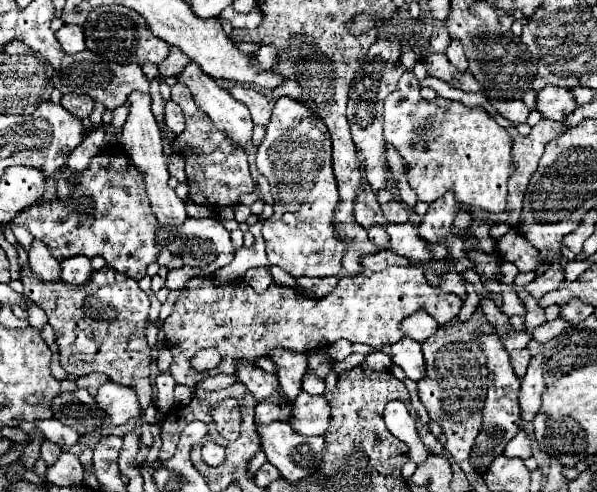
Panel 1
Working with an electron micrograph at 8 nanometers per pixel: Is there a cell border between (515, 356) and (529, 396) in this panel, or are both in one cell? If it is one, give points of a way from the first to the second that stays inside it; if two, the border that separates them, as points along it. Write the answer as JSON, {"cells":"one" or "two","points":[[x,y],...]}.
{"cells":"two","points":[[521,379],[527,373],[528,365],[530,365],[530,359],[533,354]]}

